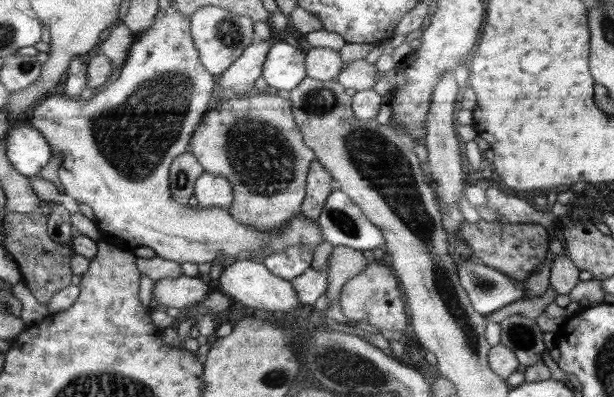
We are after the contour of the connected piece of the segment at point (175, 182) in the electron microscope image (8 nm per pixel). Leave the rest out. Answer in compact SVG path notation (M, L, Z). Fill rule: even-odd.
M189 150L176 156L169 172L169 190L173 200L179 204L189 204L189 198L194 194L194 184L203 173L202 165Z

